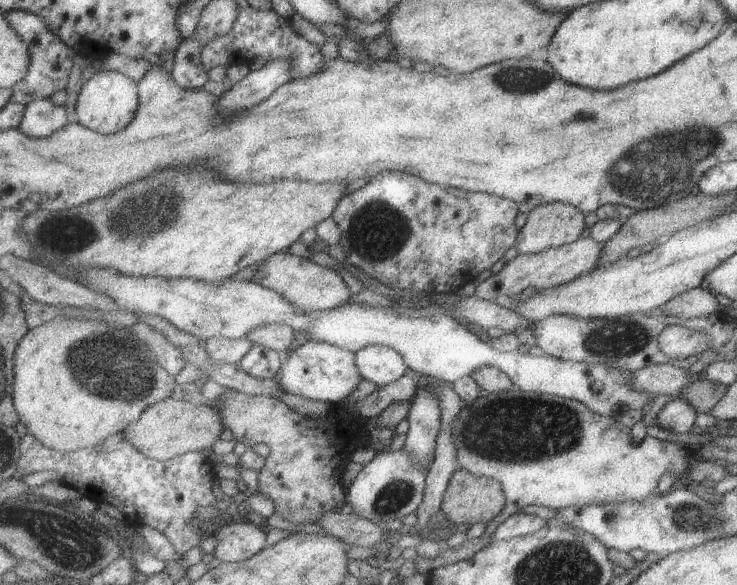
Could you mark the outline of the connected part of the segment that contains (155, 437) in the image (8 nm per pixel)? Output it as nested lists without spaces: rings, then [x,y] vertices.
[[[167,398],[147,408],[137,422],[129,424],[123,430],[123,438],[135,444],[135,448],[145,456],[166,461],[185,453],[211,448],[221,438],[223,430],[225,426],[221,416],[212,405]]]

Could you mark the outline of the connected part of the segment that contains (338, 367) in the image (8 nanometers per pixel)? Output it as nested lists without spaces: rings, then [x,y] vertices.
[[[313,340],[307,341],[290,354],[284,354],[283,366],[275,377],[286,392],[335,405],[351,396],[363,379],[355,352]]]

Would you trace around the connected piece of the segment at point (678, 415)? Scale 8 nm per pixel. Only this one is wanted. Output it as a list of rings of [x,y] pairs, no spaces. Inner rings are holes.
[[[669,398],[655,419],[658,426],[665,430],[685,433],[696,431],[693,421],[697,415],[683,398]]]

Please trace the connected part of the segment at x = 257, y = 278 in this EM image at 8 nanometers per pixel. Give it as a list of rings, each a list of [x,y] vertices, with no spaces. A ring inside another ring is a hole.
[[[283,251],[270,256],[261,266],[258,266],[252,280],[257,284],[262,284],[263,288],[267,287],[279,292],[281,296],[287,297],[291,304],[301,306],[309,312],[311,310],[331,310],[346,305],[353,296],[353,292],[349,290],[349,286],[345,284],[339,271],[315,264],[309,258]]]

